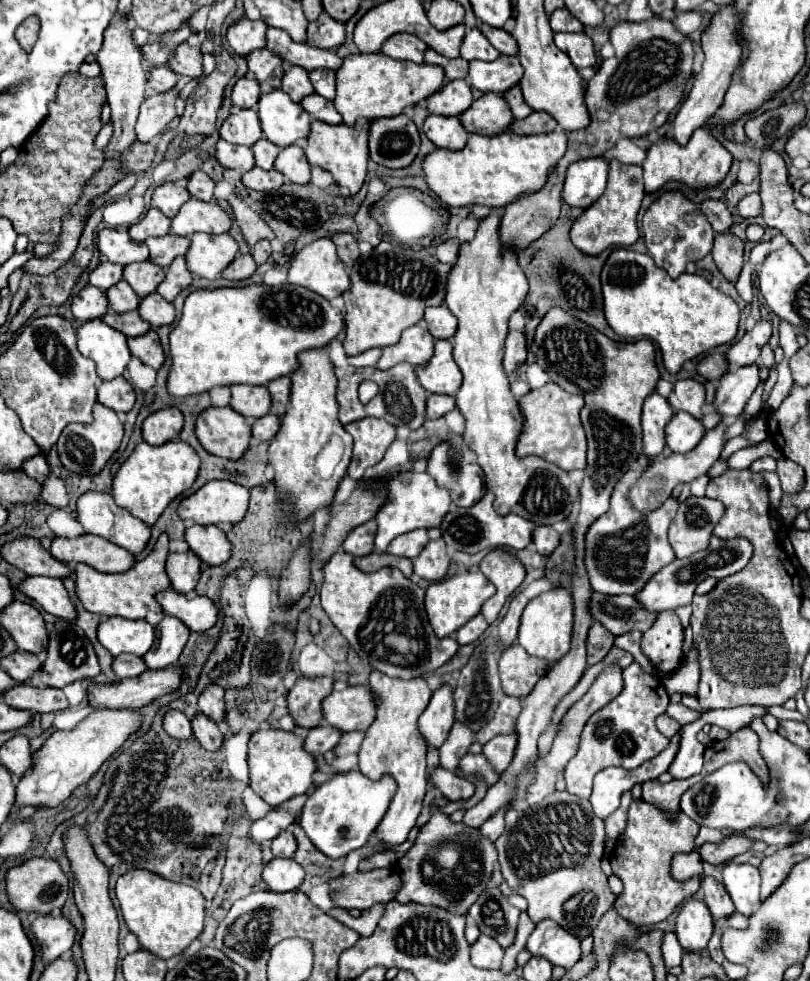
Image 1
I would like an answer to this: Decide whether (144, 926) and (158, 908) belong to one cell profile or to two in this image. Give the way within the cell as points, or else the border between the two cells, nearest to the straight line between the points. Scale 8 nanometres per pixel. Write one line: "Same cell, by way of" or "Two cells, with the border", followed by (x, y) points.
Same cell, by way of (153, 927)

